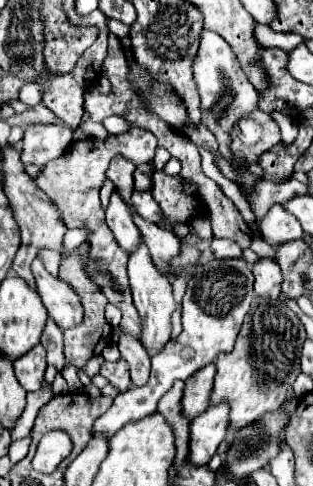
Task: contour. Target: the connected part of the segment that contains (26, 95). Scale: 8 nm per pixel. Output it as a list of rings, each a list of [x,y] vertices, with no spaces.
[[[37,83],[25,85],[25,89],[21,89],[21,93],[19,93],[19,99],[23,103],[27,103],[27,105],[39,105],[41,103],[41,97],[43,97],[41,93],[43,93],[43,87],[41,85],[37,85]]]

